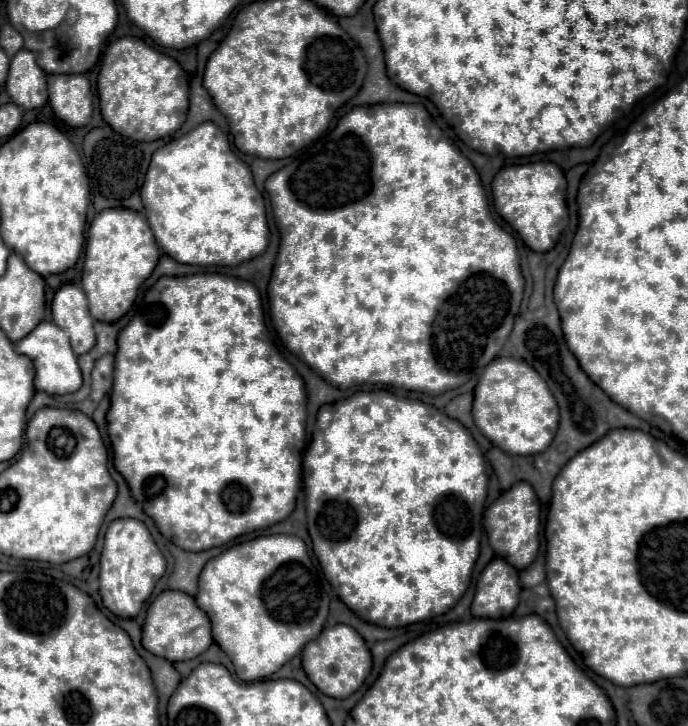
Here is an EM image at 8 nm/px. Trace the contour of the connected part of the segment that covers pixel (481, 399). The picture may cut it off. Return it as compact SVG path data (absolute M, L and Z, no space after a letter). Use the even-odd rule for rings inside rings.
M497 356L483 370L473 396L473 420L477 428L503 452L521 456L539 454L551 444L559 422L557 402L545 380L523 360Z

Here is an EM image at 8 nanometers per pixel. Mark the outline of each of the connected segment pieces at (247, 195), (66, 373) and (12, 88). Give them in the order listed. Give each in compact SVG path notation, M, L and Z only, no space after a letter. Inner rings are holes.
M203 122L185 136L175 138L153 152L141 188L141 200L157 244L165 254L181 264L237 266L255 258L267 248L269 228L263 196L253 184L249 166L235 158L235 154L229 150L229 138L213 122Z
M53 322L37 324L37 328L29 336L21 338L15 344L15 352L25 354L33 360L33 364L35 364L35 388L37 390L47 392L47 394L71 394L71 392L77 392L81 388L83 380L81 380L77 356L71 350L69 336L61 328L57 328L57 324L53 324Z
M21 50L11 58L5 90L15 104L33 110L47 102L45 80L47 74L35 64L35 56L29 50Z

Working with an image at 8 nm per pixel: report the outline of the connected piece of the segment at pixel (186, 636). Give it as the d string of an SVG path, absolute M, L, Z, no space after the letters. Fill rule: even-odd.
M177 590L161 592L149 606L147 618L143 624L143 648L155 656L161 656L169 662L191 660L205 652L213 644L211 624L205 612L197 608L193 596Z

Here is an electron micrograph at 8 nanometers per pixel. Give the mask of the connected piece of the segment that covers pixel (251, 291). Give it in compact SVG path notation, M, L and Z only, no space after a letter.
M193 274L179 278L163 276L143 294L137 314L119 334L111 406L107 410L107 432L113 446L113 464L117 472L127 480L133 500L143 506L145 514L155 520L159 532L173 544L191 552L223 546L247 532L269 528L293 512L295 498L301 488L302 460L306 450L306 404L307 394L301 376L269 342L263 322L261 298L251 282L225 274Z

